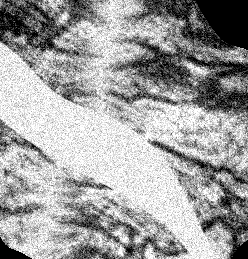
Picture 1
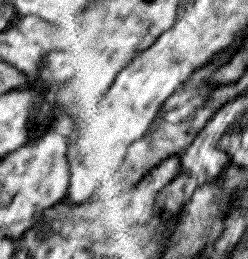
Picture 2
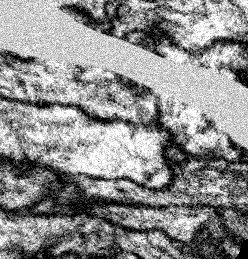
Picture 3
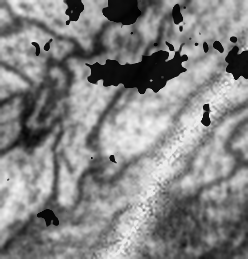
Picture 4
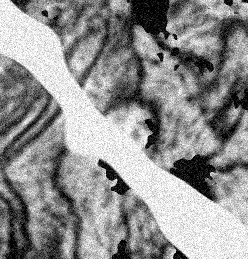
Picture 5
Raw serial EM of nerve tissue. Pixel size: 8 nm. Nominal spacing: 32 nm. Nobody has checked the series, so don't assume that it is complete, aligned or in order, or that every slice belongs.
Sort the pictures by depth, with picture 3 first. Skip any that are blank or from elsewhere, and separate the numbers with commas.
3, 1, 2, 4, 5

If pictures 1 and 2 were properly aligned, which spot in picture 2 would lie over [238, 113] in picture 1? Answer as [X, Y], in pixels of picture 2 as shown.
[202, 55]

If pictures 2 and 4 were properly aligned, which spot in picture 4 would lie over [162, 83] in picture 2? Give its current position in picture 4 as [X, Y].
[164, 98]

